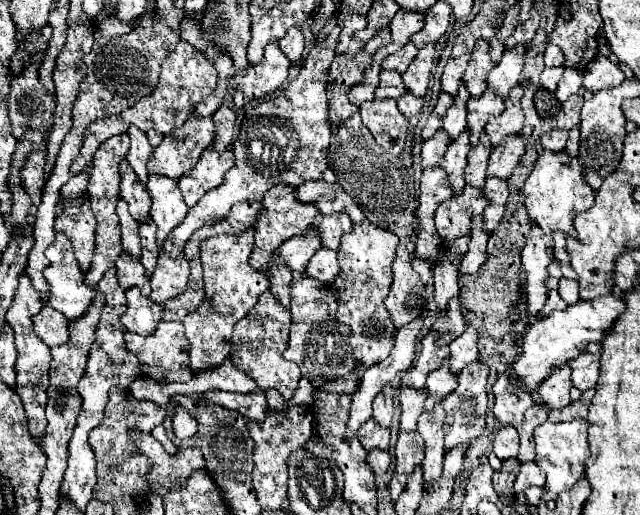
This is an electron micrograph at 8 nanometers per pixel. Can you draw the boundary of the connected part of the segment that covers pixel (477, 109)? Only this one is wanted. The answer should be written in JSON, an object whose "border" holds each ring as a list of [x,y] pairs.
{"border":[[[486,90],[480,98],[468,100],[468,128],[470,128],[470,144],[476,144],[480,132],[484,130],[490,116],[496,116],[504,110],[504,98],[494,90]]]}

